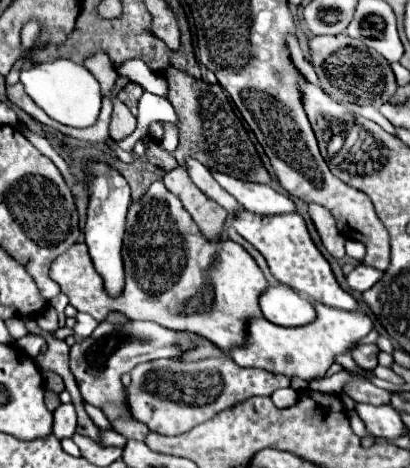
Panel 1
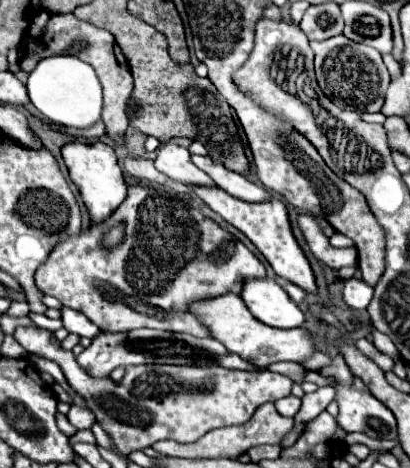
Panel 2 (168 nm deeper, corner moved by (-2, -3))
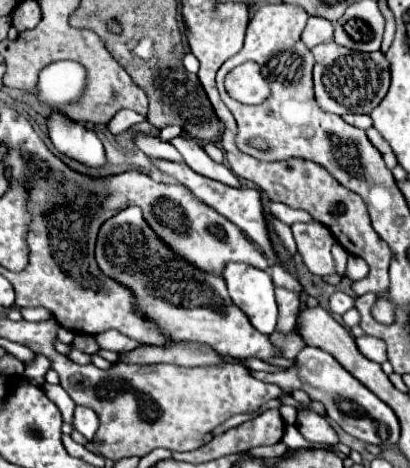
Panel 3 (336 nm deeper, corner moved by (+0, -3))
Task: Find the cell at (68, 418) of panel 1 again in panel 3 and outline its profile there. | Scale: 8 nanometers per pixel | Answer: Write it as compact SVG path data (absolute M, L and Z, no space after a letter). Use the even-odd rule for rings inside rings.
M77 405L75 413L73 413L73 427L79 433L83 433L87 437L87 441L93 441L97 429L99 429L99 417L93 413L93 409Z

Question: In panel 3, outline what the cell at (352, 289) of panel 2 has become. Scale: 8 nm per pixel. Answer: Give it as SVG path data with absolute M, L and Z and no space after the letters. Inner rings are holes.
M337 291L337 293L333 293L333 295L329 297L329 307L331 307L333 313L343 315L343 313L349 311L353 305L355 305L355 297L351 297L351 295L347 295L347 293Z

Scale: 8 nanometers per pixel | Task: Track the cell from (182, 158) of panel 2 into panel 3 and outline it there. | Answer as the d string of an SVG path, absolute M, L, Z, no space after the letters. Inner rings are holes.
M137 135L135 143L139 145L139 149L149 155L151 159L165 159L165 161L175 161L175 163L183 163L183 157L177 149L173 149L171 143L161 141L159 137L149 137L149 135Z

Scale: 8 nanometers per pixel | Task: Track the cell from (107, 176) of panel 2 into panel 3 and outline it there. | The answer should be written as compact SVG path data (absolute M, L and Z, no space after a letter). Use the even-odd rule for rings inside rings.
M53 113L49 117L49 139L57 151L85 167L99 169L107 165L103 143L95 131L73 123L63 113Z

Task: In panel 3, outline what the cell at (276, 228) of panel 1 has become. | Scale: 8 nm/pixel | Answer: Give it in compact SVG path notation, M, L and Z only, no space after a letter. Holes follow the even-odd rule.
M153 159L155 167L167 175L171 175L177 183L185 185L199 201L203 201L205 205L213 207L217 213L221 213L223 217L227 217L233 225L237 225L251 241L255 241L263 253L267 255L267 259L271 263L277 263L277 265L283 265L283 261L277 257L275 249L273 249L273 243L271 243L271 235L269 235L269 227L267 227L267 219L265 219L265 213L263 213L263 203L261 203L261 193L257 189L247 189L247 187L241 187L241 189L233 189L229 185L223 185L219 181L213 181L213 179L207 179L199 173L195 173L193 169L189 169L185 163L173 163L173 161L157 161Z

